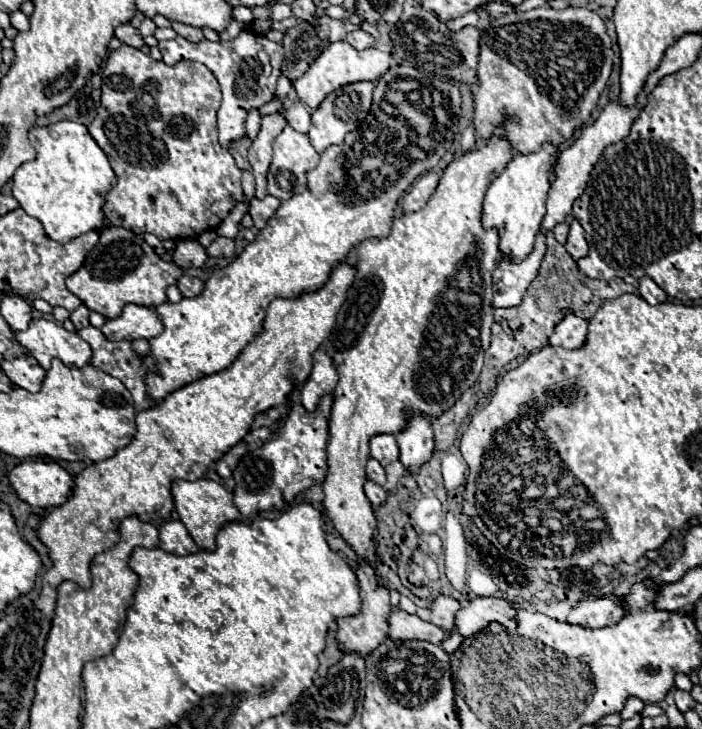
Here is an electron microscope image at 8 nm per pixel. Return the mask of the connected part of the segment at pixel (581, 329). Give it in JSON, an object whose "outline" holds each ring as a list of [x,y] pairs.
{"outline":[[[569,313],[555,327],[553,335],[549,337],[549,343],[559,345],[559,347],[567,347],[567,349],[577,349],[585,343],[585,335],[587,335],[587,321]]]}

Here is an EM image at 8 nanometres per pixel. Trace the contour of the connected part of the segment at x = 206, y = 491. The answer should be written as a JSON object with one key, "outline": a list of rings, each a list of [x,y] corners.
{"outline":[[[177,479],[171,485],[171,493],[173,493],[175,509],[179,513],[181,523],[187,527],[189,535],[193,537],[193,541],[199,547],[203,547],[205,551],[213,551],[215,549],[215,535],[225,523],[241,519],[239,509],[233,505],[233,493],[229,493],[217,481],[211,481],[211,479],[199,479],[199,481]]]}

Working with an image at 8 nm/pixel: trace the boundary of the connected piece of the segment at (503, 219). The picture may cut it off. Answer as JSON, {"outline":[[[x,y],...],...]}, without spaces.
{"outline":[[[551,143],[543,145],[539,151],[521,155],[517,153],[505,167],[505,171],[489,185],[483,201],[483,227],[497,227],[499,229],[499,251],[513,261],[525,259],[531,249],[535,235],[539,231],[541,219],[545,215],[545,197],[549,191],[549,177],[551,169],[557,161],[559,149]]]}

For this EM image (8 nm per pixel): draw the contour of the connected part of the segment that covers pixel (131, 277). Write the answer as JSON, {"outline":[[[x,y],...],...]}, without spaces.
{"outline":[[[105,227],[99,237],[97,247],[87,255],[81,269],[65,281],[67,289],[75,297],[79,297],[91,311],[97,311],[107,319],[119,317],[127,303],[157,307],[167,301],[167,285],[175,285],[175,281],[183,275],[175,263],[161,261],[157,253],[129,229]]]}

